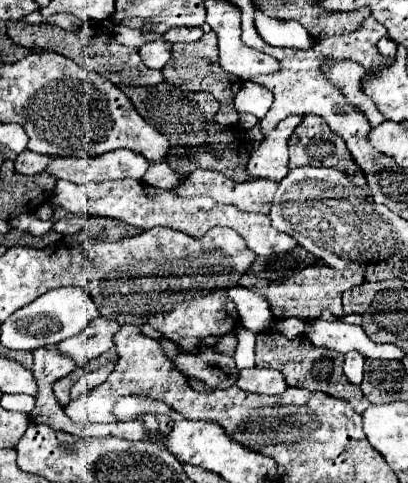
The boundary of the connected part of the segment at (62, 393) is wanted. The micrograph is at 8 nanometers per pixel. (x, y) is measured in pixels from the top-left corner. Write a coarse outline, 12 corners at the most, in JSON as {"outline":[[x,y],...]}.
{"outline":[[81,369],[53,383],[53,393],[67,405],[69,389],[77,383]]}

